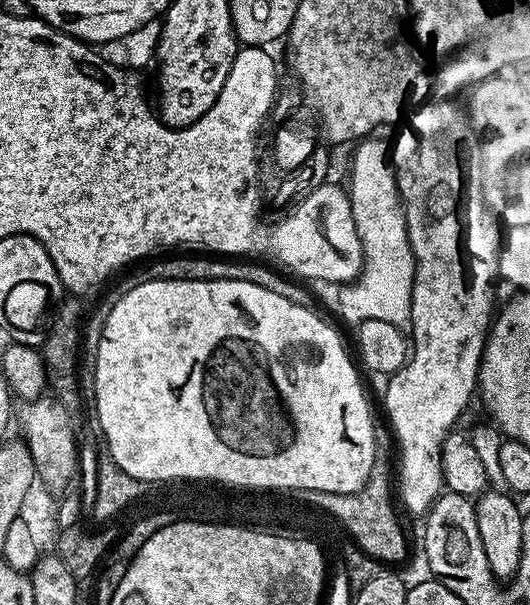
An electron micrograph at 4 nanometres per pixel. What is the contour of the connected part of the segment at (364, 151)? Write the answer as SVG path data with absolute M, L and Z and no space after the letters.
M377 138L362 139L354 147L358 148L353 152L353 165L349 168L347 191L351 202L351 214L355 220L355 230L361 239L361 253L365 255L365 260L361 263L361 273L355 281L355 286L345 286L338 291L341 293L337 296L337 312L350 326L368 320L405 326L411 321L411 298L417 263L407 234L405 205L402 204L401 196L397 193L397 180L393 177L390 145L386 141L384 144L381 140L373 139Z

